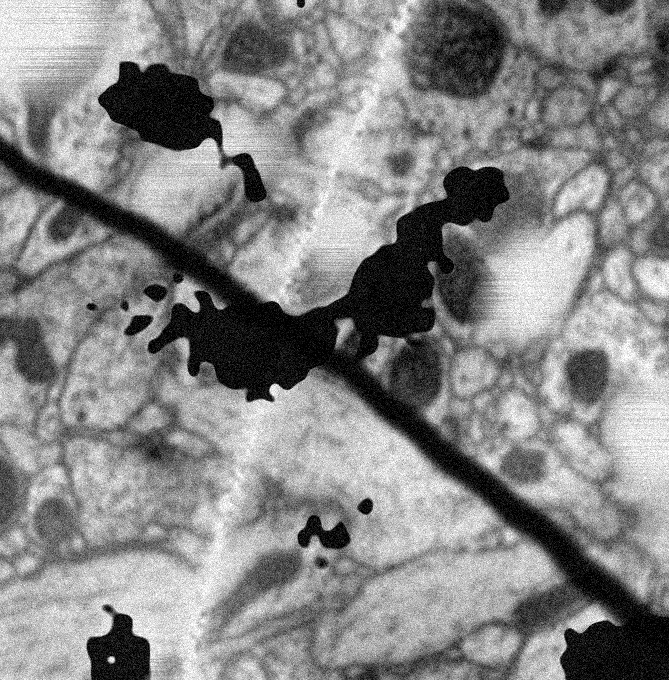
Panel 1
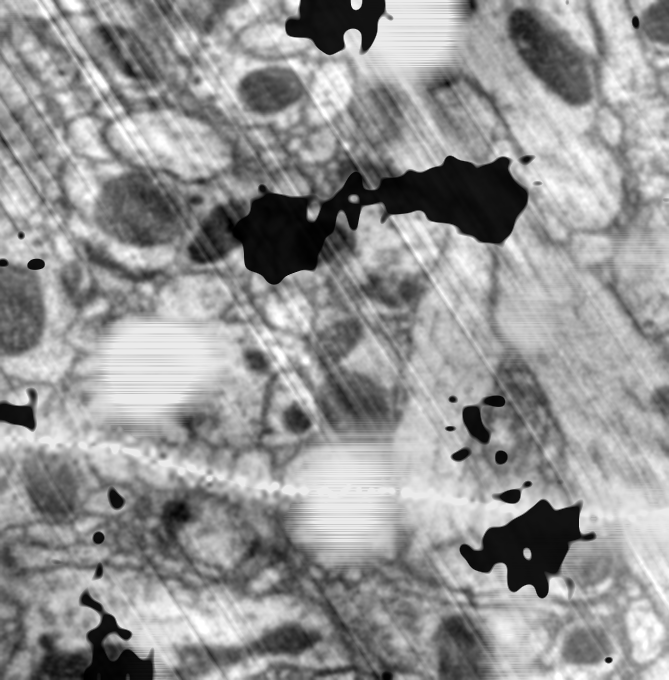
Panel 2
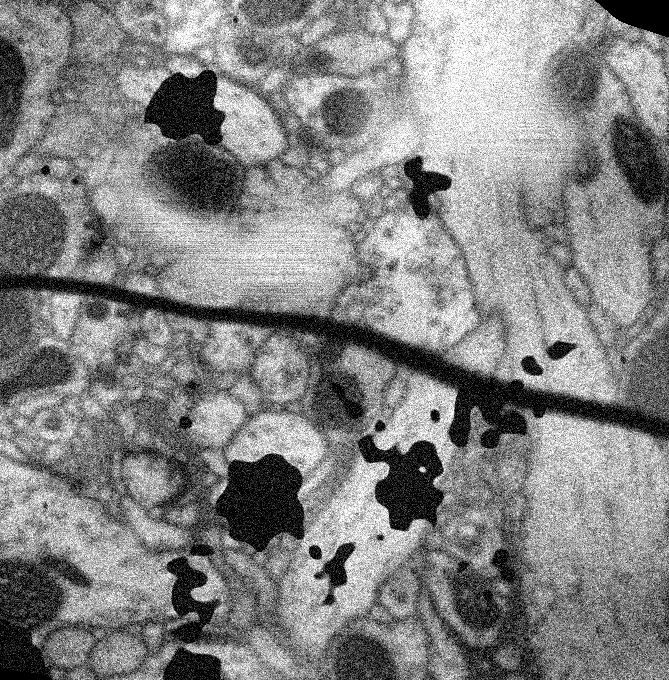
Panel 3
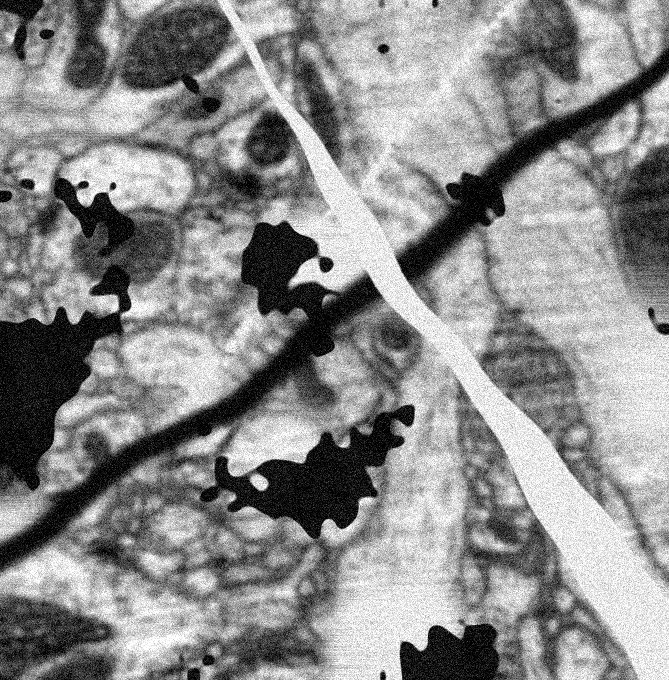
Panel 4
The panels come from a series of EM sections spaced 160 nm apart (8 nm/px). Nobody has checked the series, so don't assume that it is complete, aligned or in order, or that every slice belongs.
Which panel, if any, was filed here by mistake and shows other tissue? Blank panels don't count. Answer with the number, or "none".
none

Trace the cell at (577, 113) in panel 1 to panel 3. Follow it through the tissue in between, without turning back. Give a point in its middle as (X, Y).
(71, 129)

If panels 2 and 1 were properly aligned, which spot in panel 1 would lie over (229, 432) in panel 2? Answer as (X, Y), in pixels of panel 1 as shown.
(251, 264)

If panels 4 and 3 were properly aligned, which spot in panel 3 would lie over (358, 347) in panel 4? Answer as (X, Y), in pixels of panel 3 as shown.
(375, 368)

